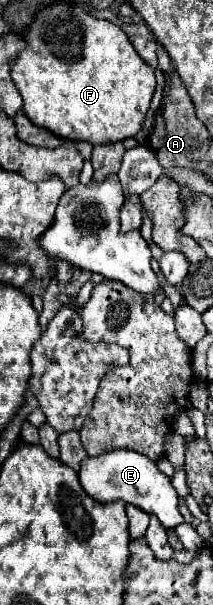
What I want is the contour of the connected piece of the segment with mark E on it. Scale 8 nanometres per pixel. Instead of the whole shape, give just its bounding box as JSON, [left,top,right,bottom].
[80,449,184,529]

